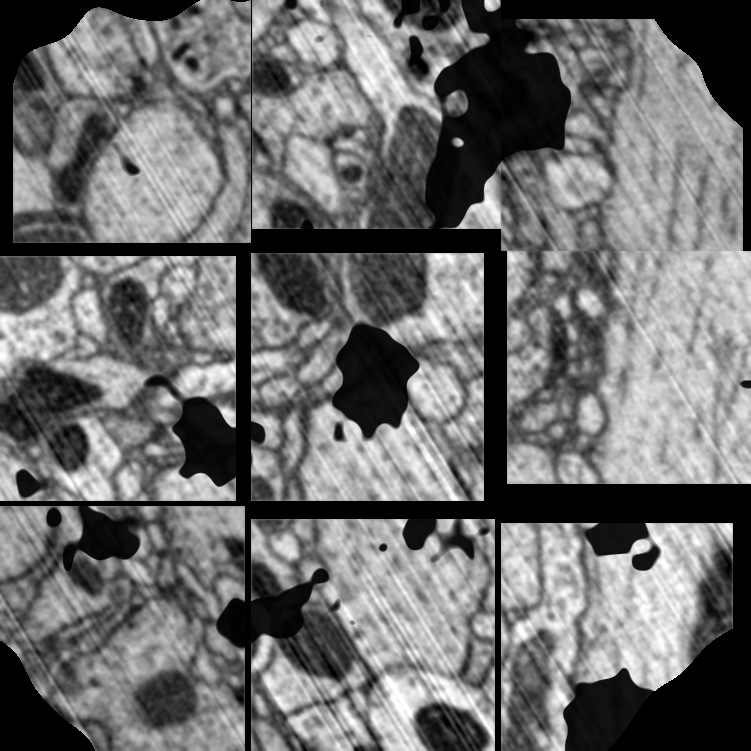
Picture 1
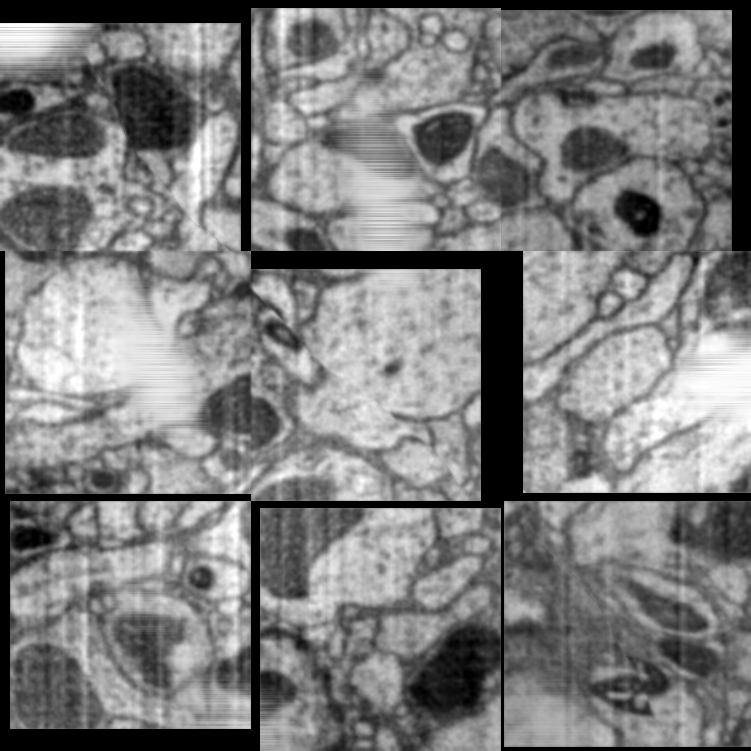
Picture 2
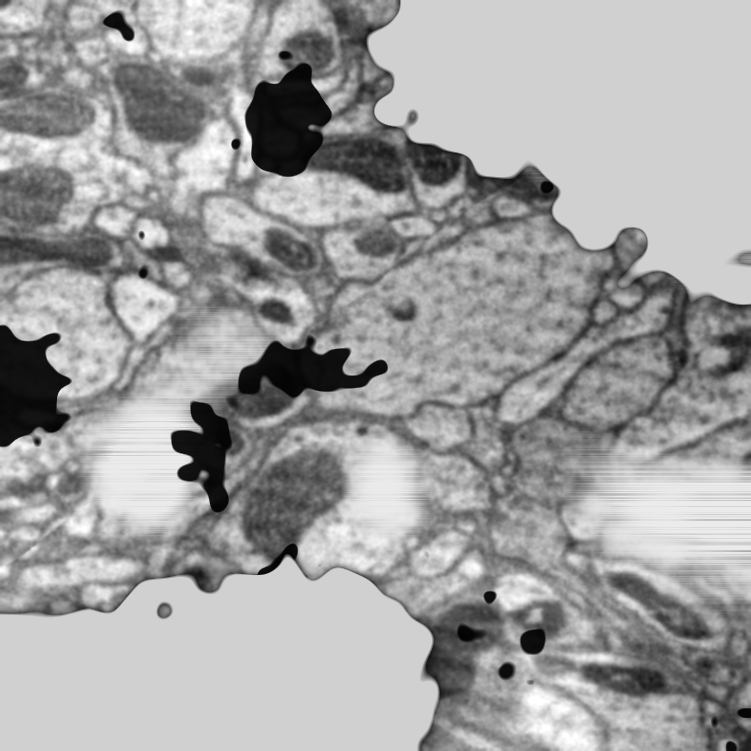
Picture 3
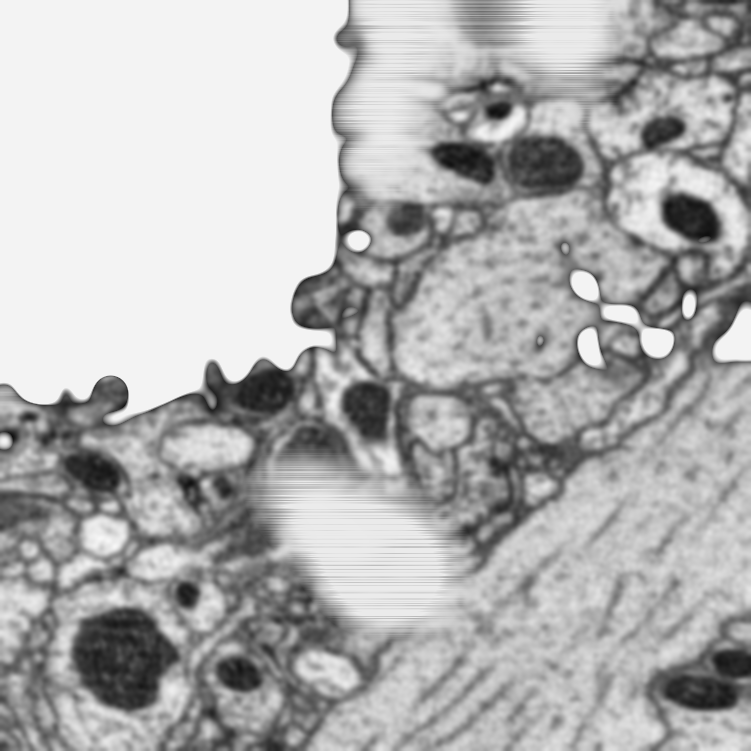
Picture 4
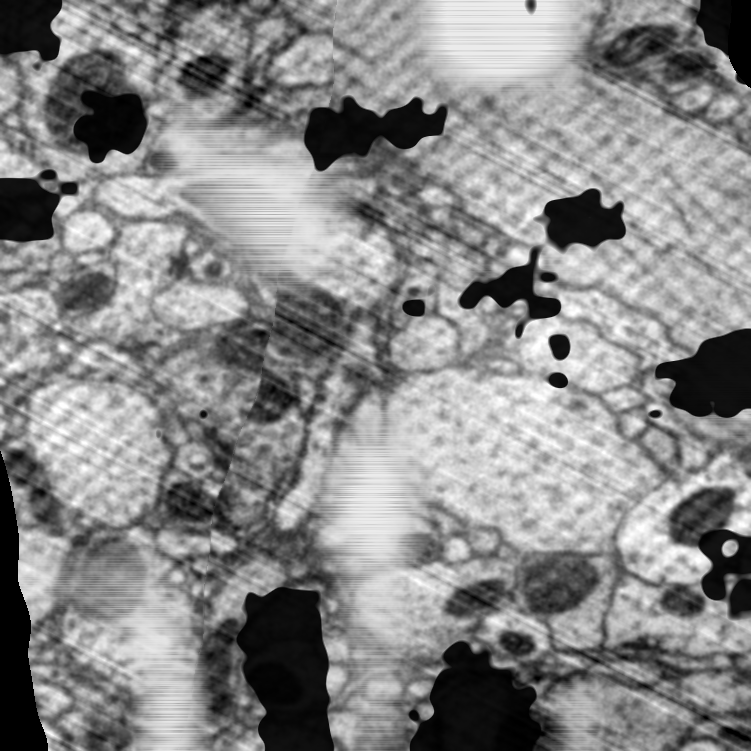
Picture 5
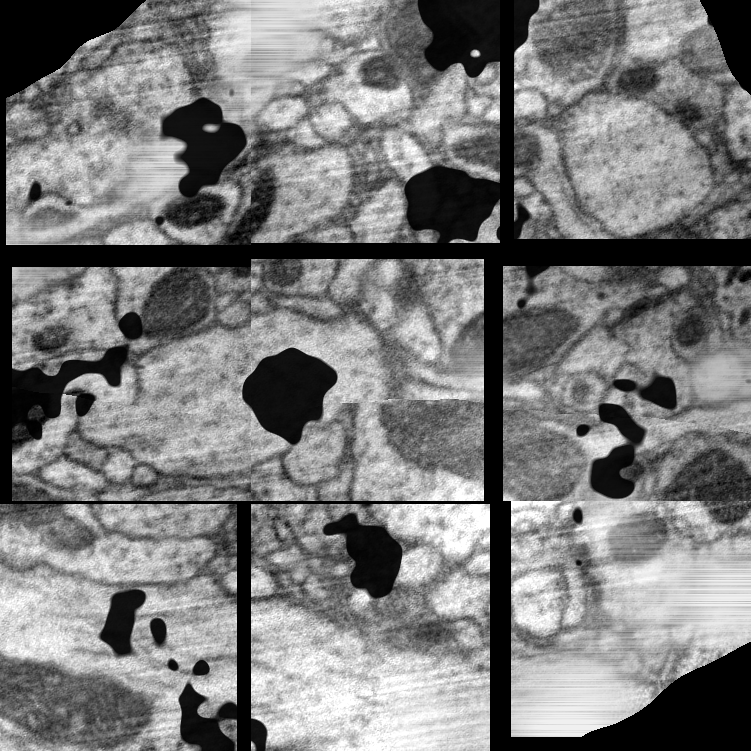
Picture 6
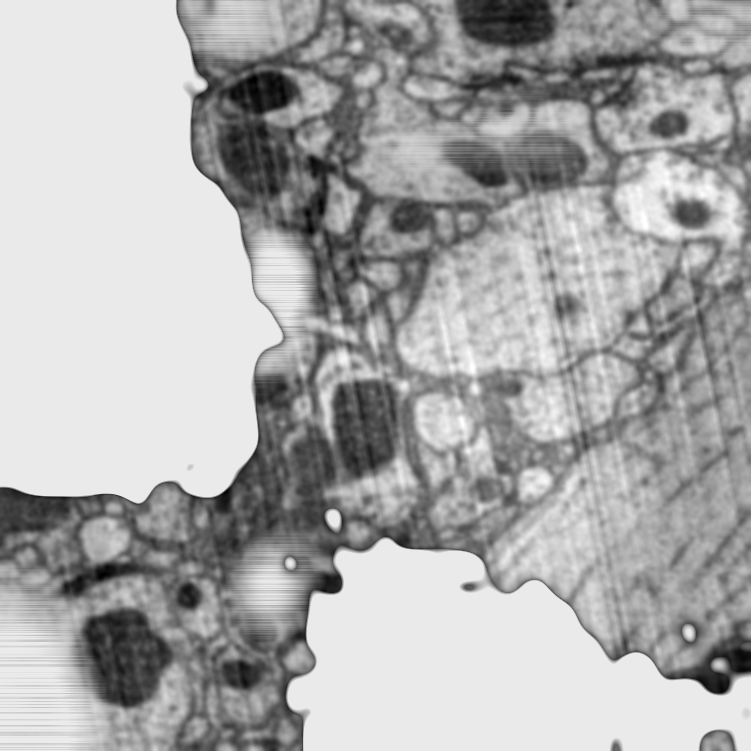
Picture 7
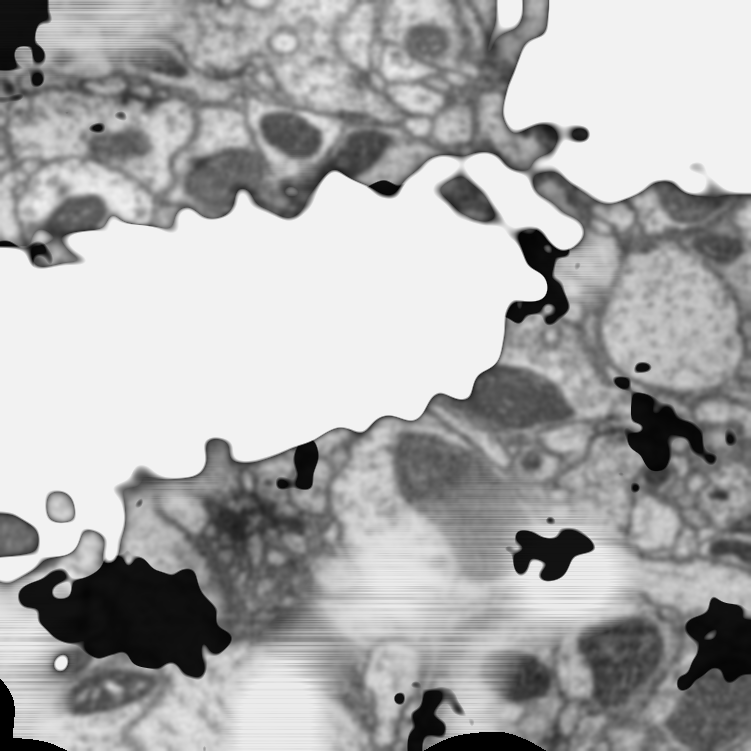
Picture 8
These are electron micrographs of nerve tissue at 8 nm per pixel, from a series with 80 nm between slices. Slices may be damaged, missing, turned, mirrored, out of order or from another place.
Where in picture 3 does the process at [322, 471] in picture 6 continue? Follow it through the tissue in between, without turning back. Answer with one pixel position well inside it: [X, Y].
[444, 427]

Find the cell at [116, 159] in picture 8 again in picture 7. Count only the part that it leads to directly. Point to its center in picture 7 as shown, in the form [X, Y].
[662, 108]

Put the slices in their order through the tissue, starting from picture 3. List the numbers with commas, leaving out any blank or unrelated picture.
3, 2, 8, 6, 1, 5, 4, 7

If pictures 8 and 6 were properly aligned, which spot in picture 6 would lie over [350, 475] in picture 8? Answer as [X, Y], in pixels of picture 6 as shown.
[366, 479]

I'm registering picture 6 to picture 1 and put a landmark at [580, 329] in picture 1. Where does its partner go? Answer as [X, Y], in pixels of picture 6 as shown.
[340, 577]

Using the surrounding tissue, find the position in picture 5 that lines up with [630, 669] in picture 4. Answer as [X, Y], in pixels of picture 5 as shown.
[586, 75]

